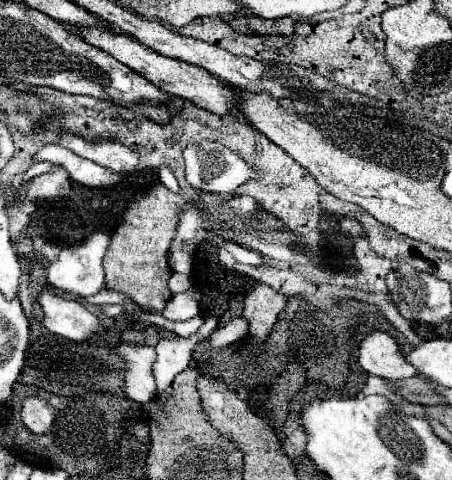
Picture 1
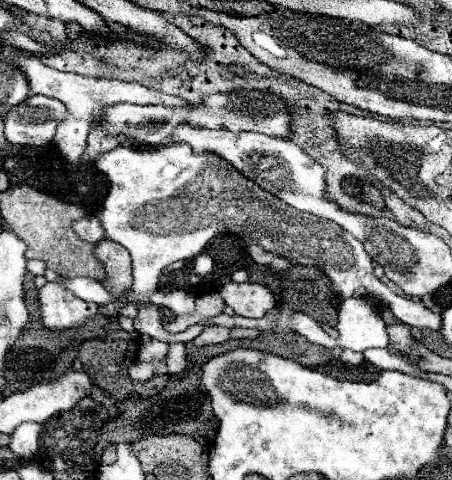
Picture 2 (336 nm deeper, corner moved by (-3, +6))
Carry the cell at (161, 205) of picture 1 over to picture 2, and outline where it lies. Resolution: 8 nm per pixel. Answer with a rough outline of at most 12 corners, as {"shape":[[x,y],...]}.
{"shape":[[102,240],[94,256],[106,270],[102,286],[120,296],[132,284],[128,250]]}

